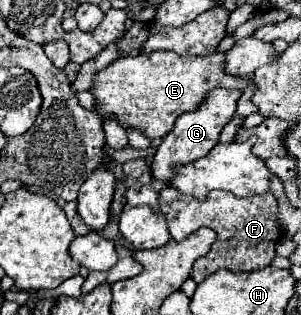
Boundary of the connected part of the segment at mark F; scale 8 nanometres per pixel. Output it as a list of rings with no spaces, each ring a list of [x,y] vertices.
[[[173,189],[167,195],[161,195],[163,215],[169,225],[169,233],[175,241],[185,239],[199,227],[209,227],[217,231],[217,241],[213,243],[209,253],[199,258],[193,266],[191,278],[197,284],[207,279],[217,269],[229,271],[255,271],[265,269],[275,259],[275,243],[281,237],[281,223],[277,219],[277,199],[273,193],[251,195],[245,199],[235,197],[233,193],[219,191],[217,197],[209,195],[205,201],[197,201],[195,197],[183,195]]]

